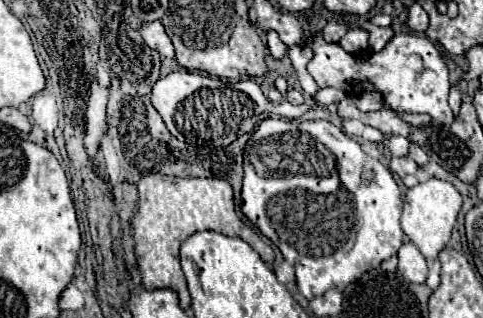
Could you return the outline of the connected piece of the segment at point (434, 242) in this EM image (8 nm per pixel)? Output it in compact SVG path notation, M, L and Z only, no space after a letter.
M429 178L407 190L401 228L427 260L435 260L439 250L445 248L451 238L459 210L461 210L461 194L455 190L455 186L439 178Z

